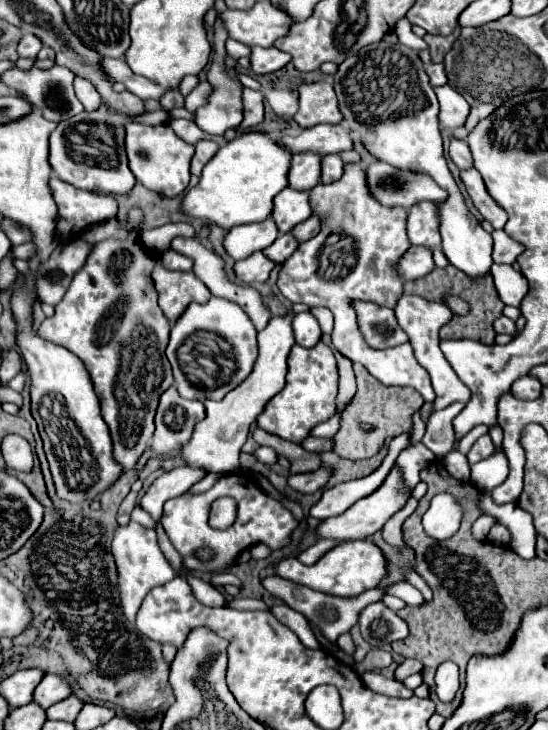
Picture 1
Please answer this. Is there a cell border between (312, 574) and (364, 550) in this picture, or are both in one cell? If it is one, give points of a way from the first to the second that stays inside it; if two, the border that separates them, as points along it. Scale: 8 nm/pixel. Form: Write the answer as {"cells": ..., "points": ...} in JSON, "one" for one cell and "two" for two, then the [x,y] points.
{"cells":"one","points":[[332,563]]}

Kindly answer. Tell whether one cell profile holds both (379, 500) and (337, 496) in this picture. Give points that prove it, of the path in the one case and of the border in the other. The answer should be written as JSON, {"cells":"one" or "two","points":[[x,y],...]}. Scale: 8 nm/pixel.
{"cells":"two","points":[[322,521],[341,515],[356,501],[374,493],[376,489],[380,488],[380,485]]}

